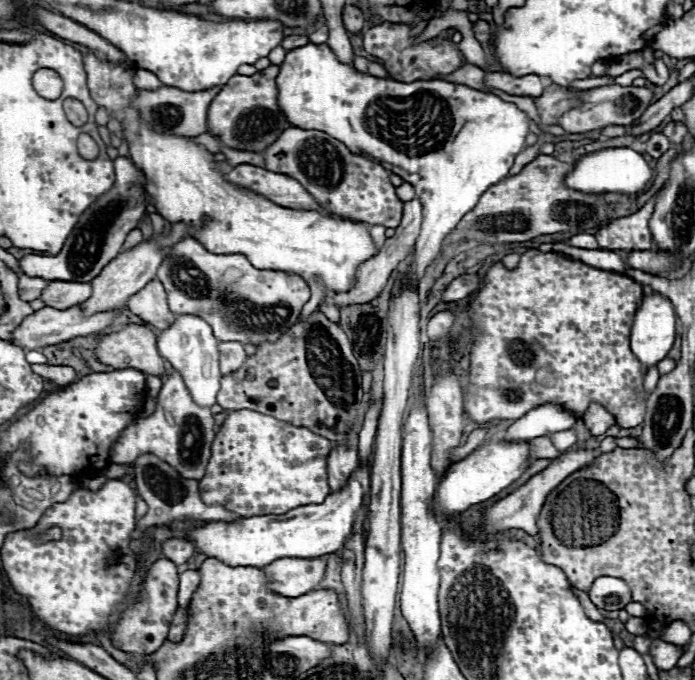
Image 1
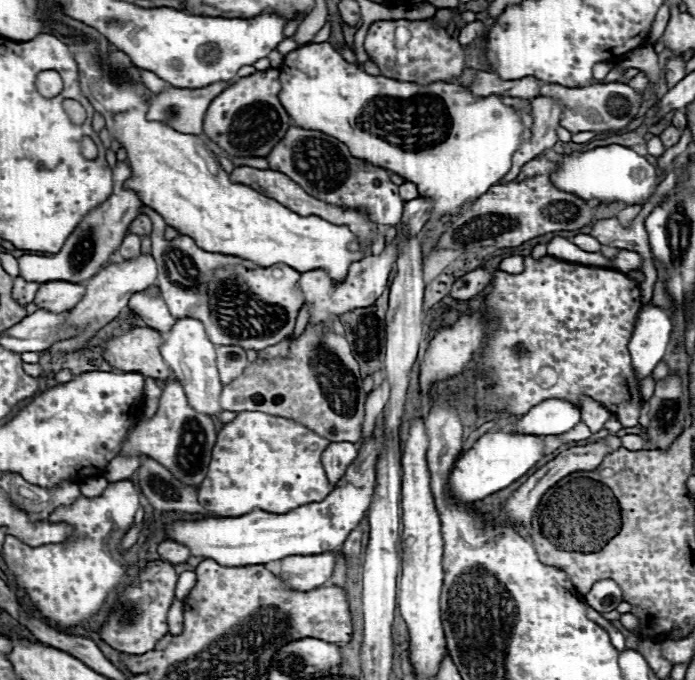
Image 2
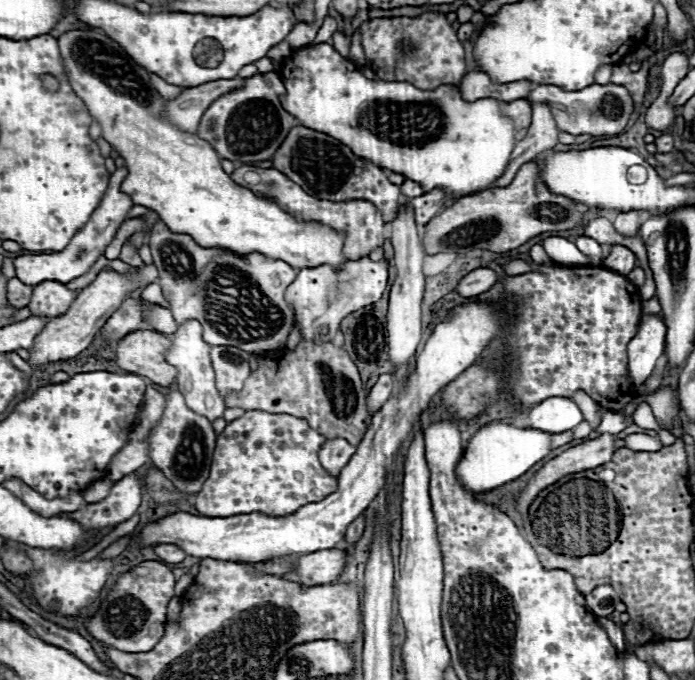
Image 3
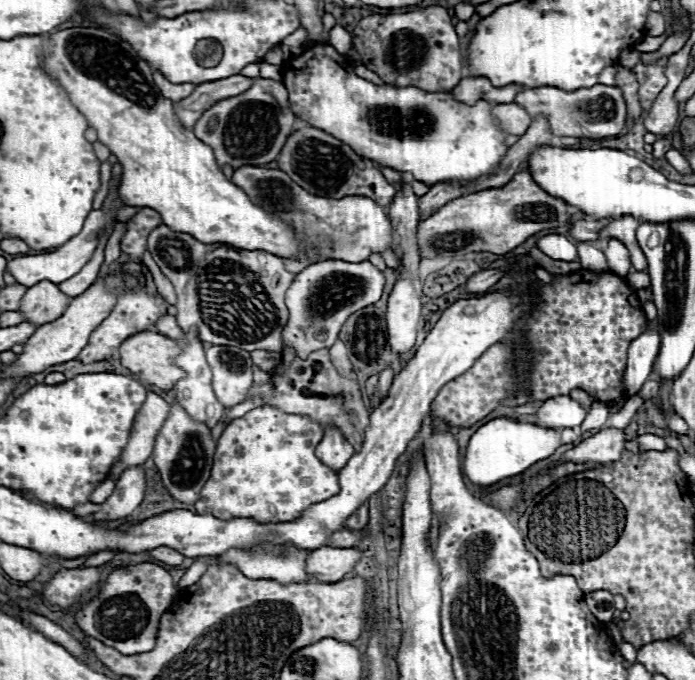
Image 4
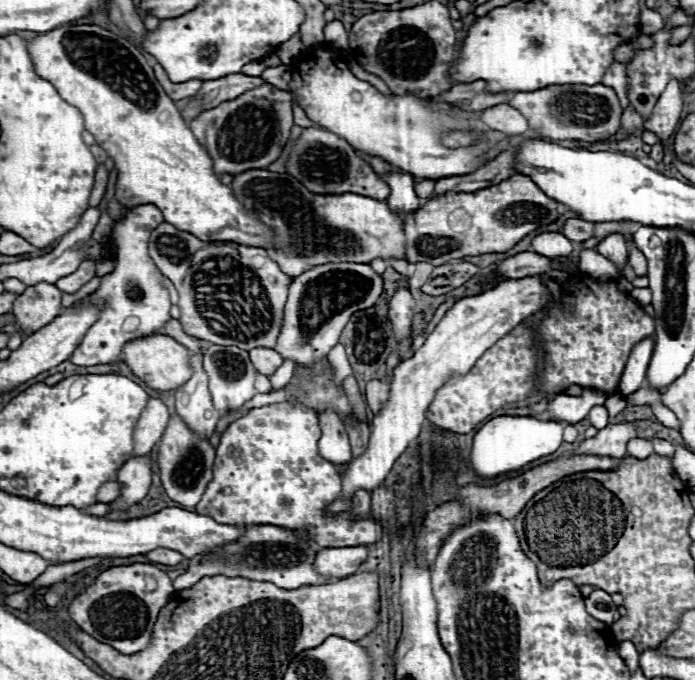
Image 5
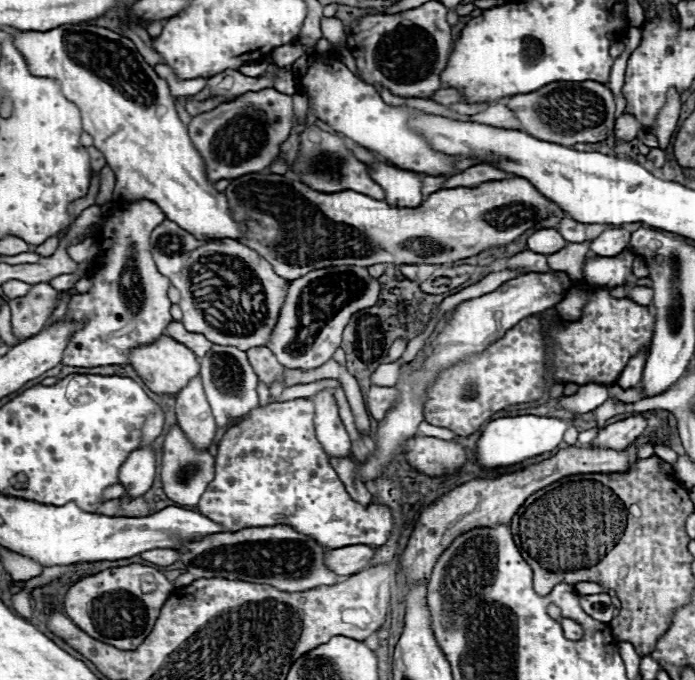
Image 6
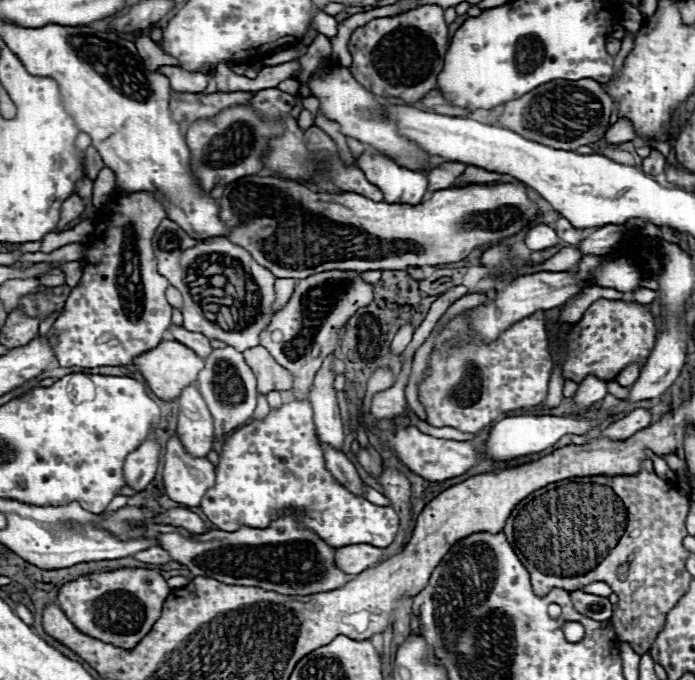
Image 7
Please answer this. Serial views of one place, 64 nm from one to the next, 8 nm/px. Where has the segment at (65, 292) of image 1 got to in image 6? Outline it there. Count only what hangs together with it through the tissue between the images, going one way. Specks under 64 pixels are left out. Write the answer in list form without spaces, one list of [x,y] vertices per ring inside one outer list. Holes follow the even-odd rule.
[[[40,282],[34,284],[26,296],[8,302],[12,308],[12,330],[18,340],[26,340],[44,328],[44,324],[56,310],[56,300],[58,290],[54,290],[50,284]]]

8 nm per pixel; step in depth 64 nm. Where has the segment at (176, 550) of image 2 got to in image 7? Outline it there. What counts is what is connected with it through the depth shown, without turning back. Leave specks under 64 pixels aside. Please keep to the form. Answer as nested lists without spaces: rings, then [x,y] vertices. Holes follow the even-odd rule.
[[[152,546],[152,548],[146,548],[142,552],[136,552],[134,558],[142,560],[142,562],[148,562],[148,564],[168,564],[172,560],[170,554],[160,546]]]

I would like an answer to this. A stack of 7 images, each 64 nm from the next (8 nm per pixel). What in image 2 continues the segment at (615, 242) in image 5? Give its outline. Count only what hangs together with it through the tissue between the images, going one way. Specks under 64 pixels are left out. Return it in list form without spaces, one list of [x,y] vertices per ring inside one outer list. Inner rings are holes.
[[[620,250],[620,254],[616,258],[612,258],[612,264],[616,270],[628,274],[630,270],[640,270],[642,268],[642,256],[634,254],[630,250]]]

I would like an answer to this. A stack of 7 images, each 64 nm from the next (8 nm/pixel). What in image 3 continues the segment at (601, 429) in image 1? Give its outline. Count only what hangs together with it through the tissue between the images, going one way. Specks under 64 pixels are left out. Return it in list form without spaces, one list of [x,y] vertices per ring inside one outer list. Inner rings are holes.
[[[578,390],[578,394],[574,394],[572,400],[574,400],[574,402],[578,404],[578,408],[582,410],[584,420],[590,422],[590,426],[596,430],[598,424],[602,422],[602,416],[604,416],[604,414],[600,412],[600,406],[598,406],[586,392],[582,392],[582,390]]]

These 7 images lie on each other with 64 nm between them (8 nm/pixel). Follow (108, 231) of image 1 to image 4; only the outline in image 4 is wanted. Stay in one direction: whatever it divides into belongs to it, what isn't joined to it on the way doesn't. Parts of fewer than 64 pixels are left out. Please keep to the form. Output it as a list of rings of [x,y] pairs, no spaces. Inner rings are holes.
[[[110,180],[110,196],[112,196],[110,208],[108,208],[108,210],[92,210],[92,212],[88,214],[86,222],[84,222],[82,232],[76,234],[74,238],[70,238],[62,248],[58,248],[58,250],[54,250],[54,252],[50,252],[50,254],[18,256],[18,258],[10,260],[8,266],[6,266],[6,270],[12,272],[12,276],[16,278],[16,282],[18,282],[18,284],[24,284],[24,286],[34,286],[34,284],[38,284],[38,282],[42,282],[42,280],[50,280],[50,282],[54,282],[54,284],[60,284],[60,282],[64,282],[64,280],[76,276],[76,274],[90,262],[90,258],[94,256],[94,250],[98,248],[98,242],[100,242],[100,240],[98,240],[100,234],[102,234],[106,228],[112,228],[112,226],[118,222],[118,220],[116,220],[116,214],[118,214],[120,208],[124,208],[124,202],[122,202],[120,196],[118,196],[118,182],[120,182],[120,180]]]

